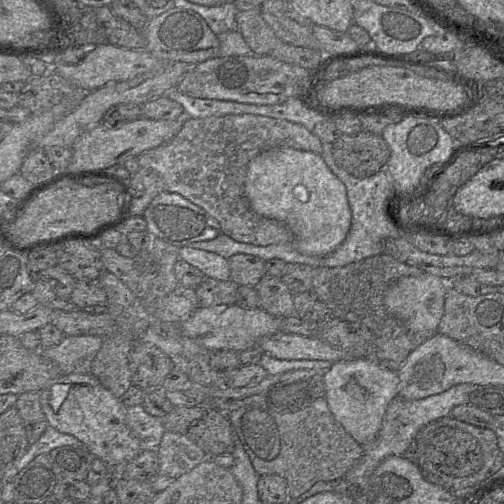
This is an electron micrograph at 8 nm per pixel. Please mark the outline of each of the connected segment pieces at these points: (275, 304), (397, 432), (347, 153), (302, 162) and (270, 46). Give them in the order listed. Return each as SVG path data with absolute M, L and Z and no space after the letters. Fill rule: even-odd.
M266 274L254 288L260 298L260 308L267 313L279 318L294 315L293 293L281 278Z
M457 384L448 390L417 400L394 398L388 405L376 438L363 445L363 453L358 462L347 472L344 479L358 486L365 496L370 496L369 478L377 466L388 456L402 456L420 429L431 422L449 416L458 405L468 404L469 395L477 390L476 384Z
M360 131L342 134L332 144L332 156L336 165L355 178L374 175L390 157L390 149L381 134Z
M275 147L258 154L248 164L244 183L244 192L249 201L250 207L254 212L261 216L282 222L289 228L293 236L291 244L302 254L310 256L327 256L334 252L344 242L350 230L351 210L347 200L346 188L344 184L331 172L322 156L319 154L297 150L290 147Z
M260 7L238 11L237 29L256 55L269 55L282 41L266 23Z

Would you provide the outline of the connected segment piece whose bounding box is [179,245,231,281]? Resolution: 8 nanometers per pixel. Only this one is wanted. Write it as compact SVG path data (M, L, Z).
M184 246L179 249L179 259L199 269L205 277L228 281L231 279L231 269L228 259L201 249Z

